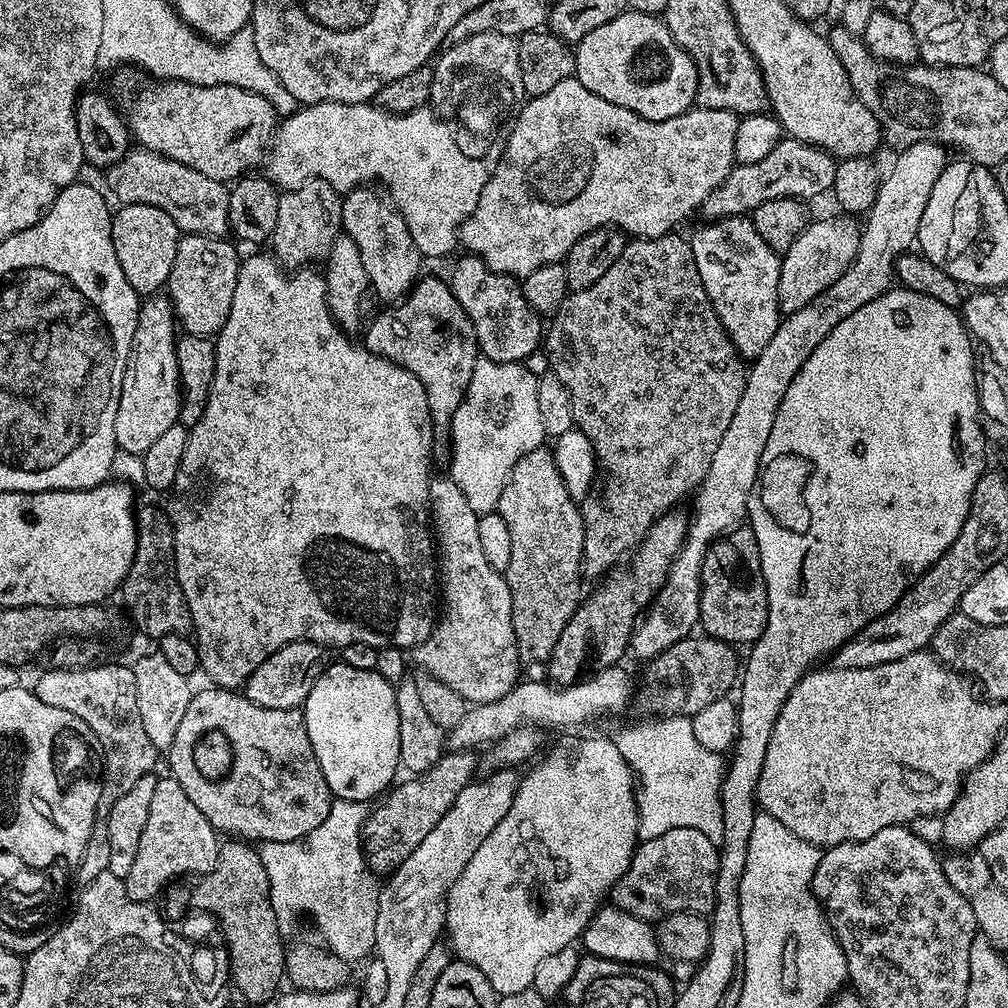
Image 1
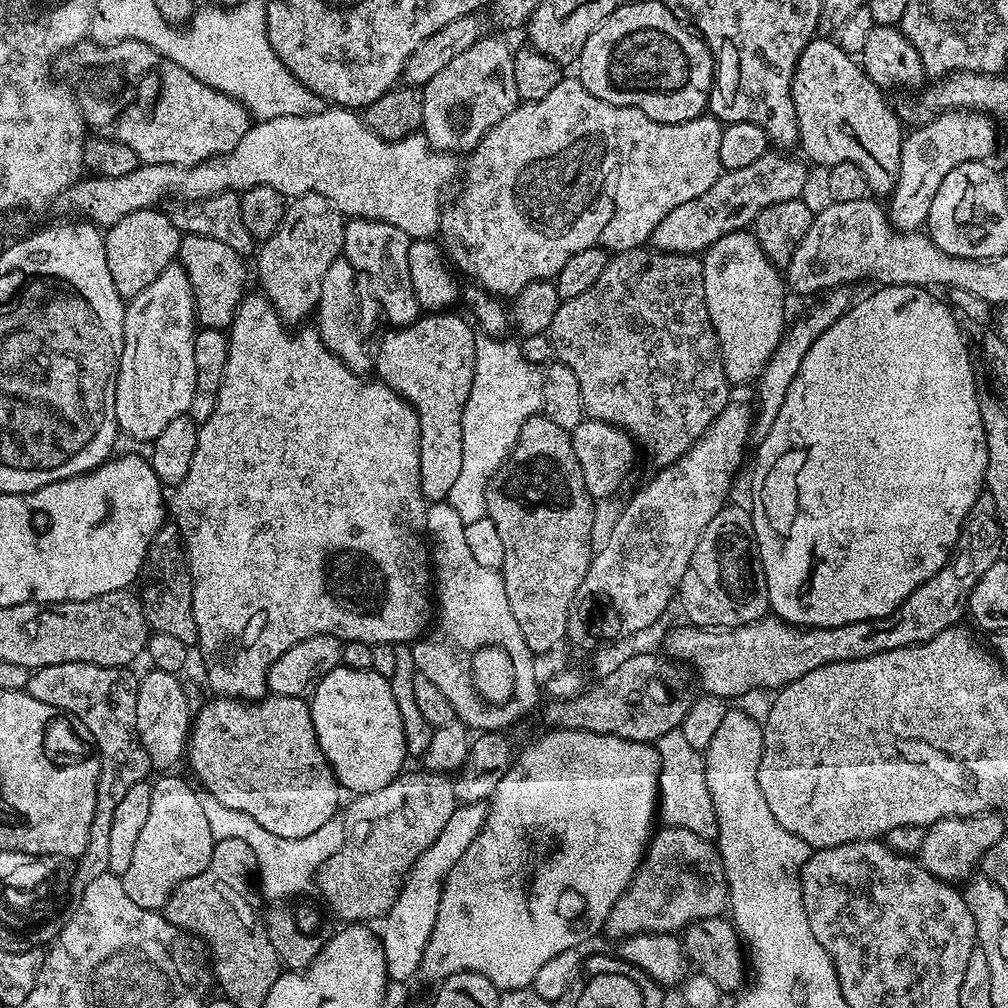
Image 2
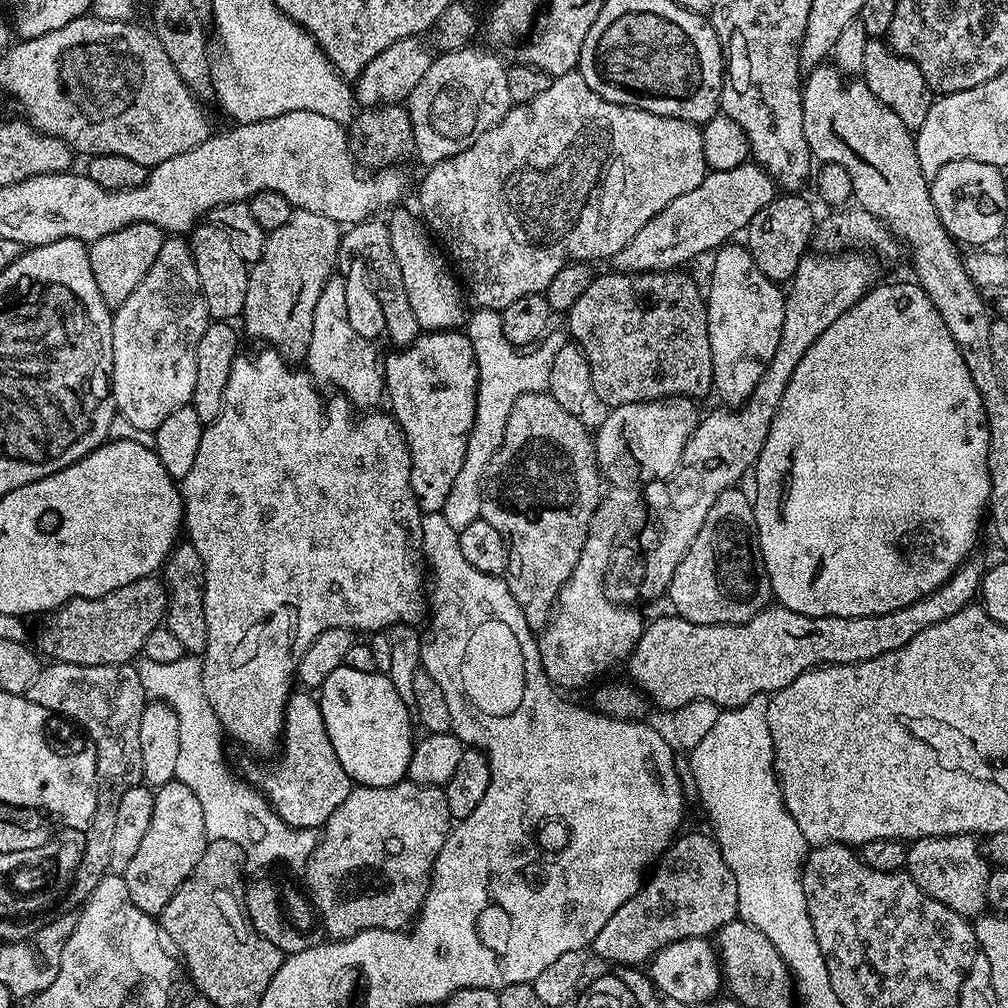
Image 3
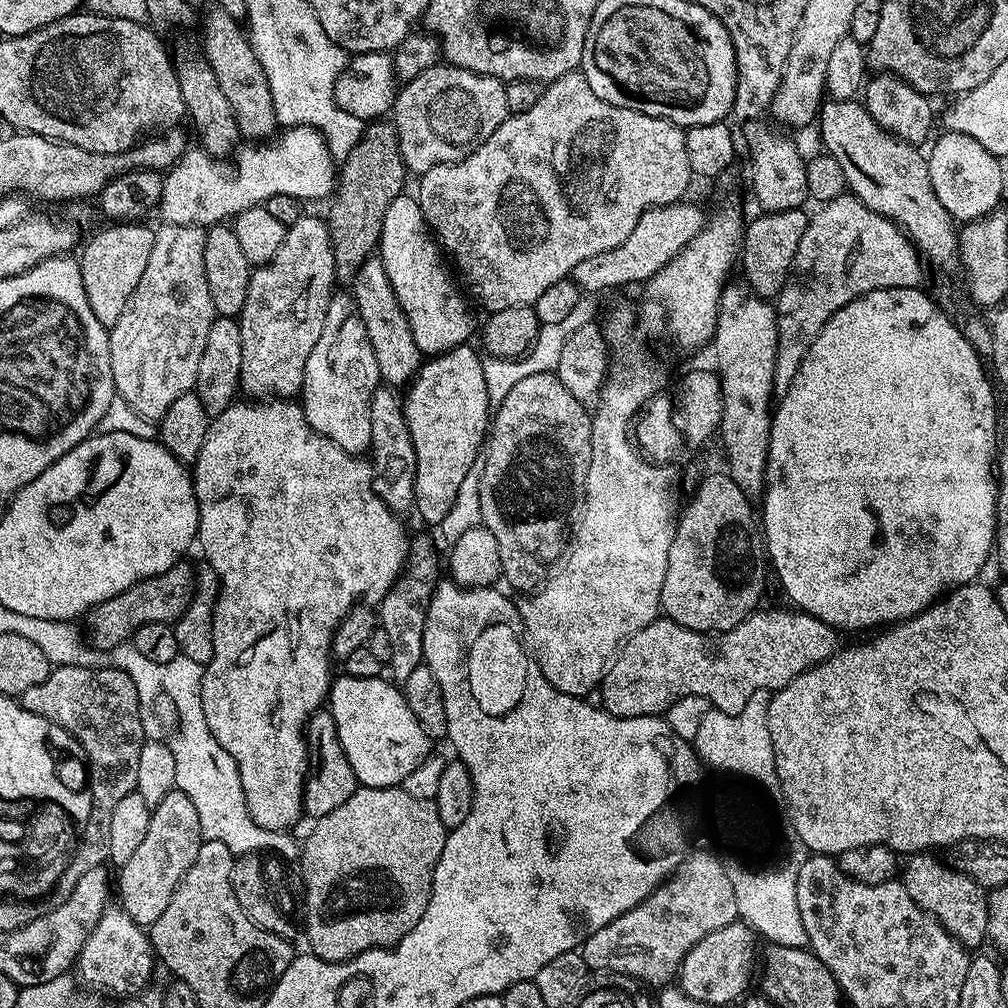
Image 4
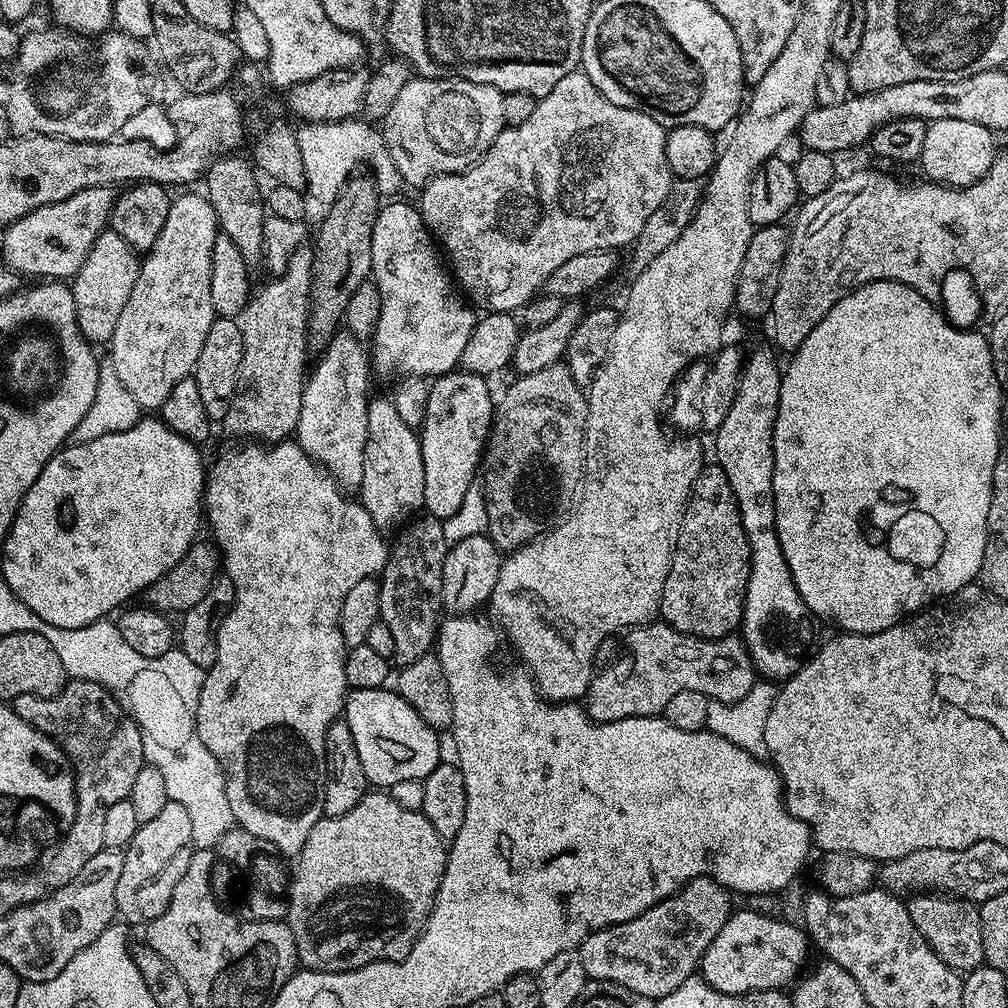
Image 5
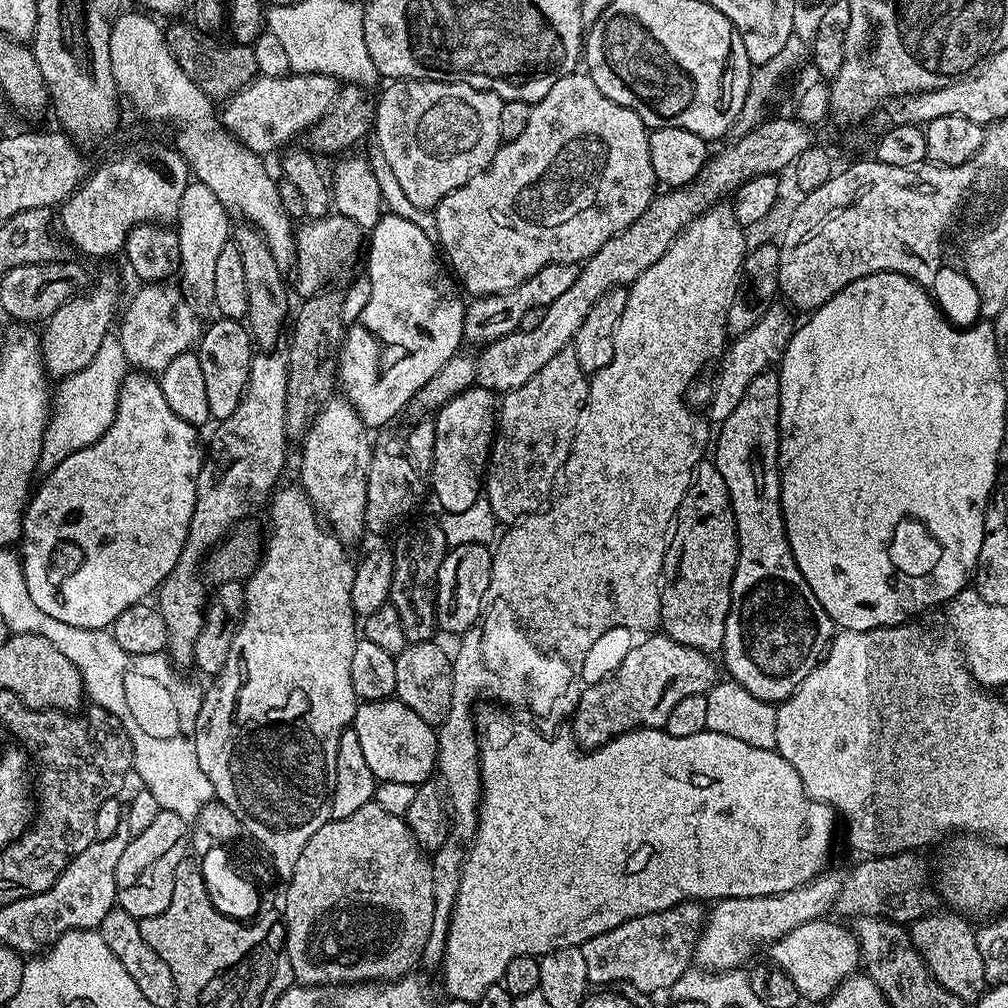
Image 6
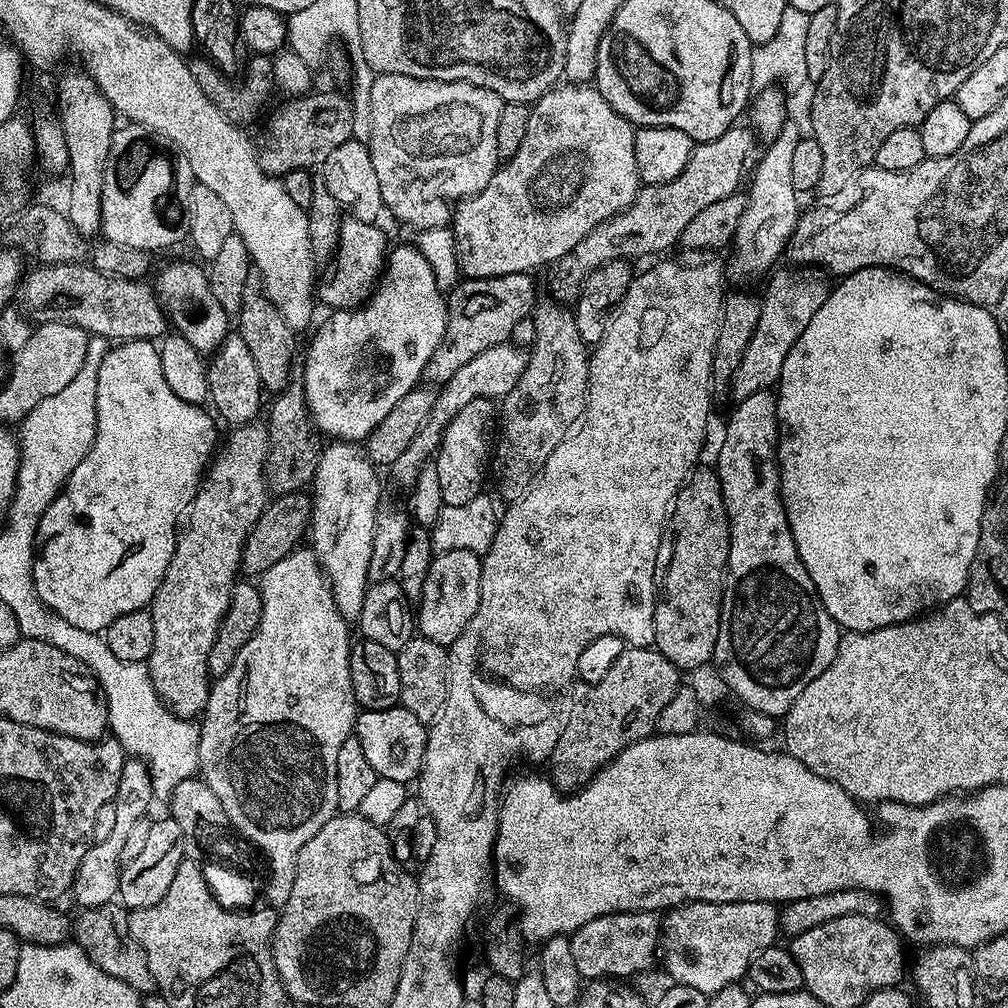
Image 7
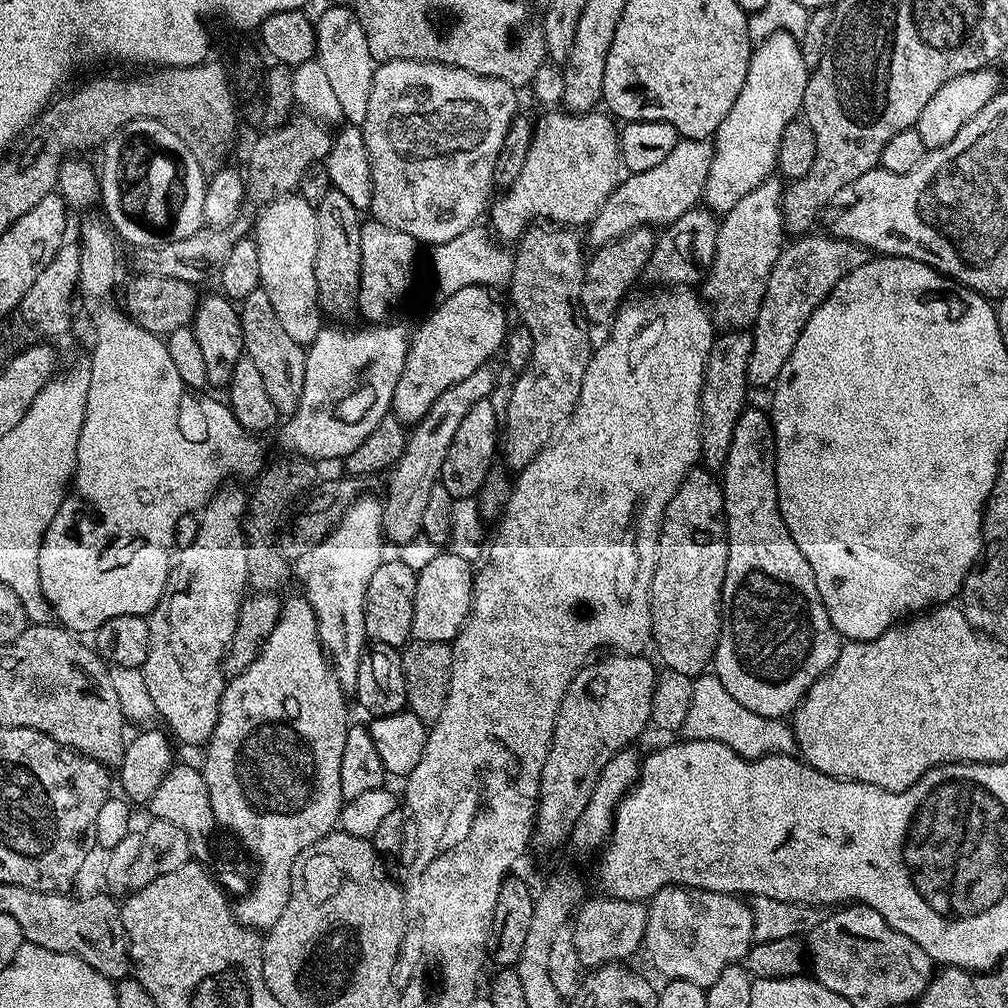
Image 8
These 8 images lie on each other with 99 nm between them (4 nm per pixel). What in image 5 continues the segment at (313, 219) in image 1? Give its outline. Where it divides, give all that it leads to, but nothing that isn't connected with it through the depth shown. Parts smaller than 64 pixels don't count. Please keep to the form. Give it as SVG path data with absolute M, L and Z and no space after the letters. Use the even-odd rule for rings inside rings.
M301 246L294 250L294 254L290 258L290 262L286 266L286 270L278 277L269 279L269 284L265 286L265 288L257 287L255 291L253 291L252 295L248 298L248 305L244 307L242 310L242 314L238 318L238 323L240 325L240 329L242 330L242 366L238 366L238 382L236 383L236 393L234 394L234 398L230 402L230 410L226 410L226 418L222 421L222 428L225 428L226 431L229 432L232 436L240 436L236 438L243 438L245 441L248 442L279 442L282 440L287 440L289 437L293 435L296 431L296 427L298 426L298 418L302 414L302 394L304 393L304 382L306 379L306 368L304 372L304 363L310 359L310 353L308 350L308 306L312 299L312 258L314 252L311 247Z

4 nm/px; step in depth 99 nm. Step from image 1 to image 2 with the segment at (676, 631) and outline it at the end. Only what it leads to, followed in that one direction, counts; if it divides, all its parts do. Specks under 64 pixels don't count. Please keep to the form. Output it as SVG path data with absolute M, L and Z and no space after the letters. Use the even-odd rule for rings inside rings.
M971 110L942 112L930 122L913 127L905 135L898 178L886 200L892 227L898 232L923 229L928 222L930 202L934 202L934 194L938 194L942 178L946 178L954 166L962 166L962 162L987 161L988 155L996 148L996 132L998 128L993 117ZM841 286L823 293L815 301L817 304L805 314L804 320L796 320L793 324L791 321L785 327L784 336L778 342L766 370L754 385L756 391L754 432L757 437L764 437L770 430L774 418L778 418L778 410L782 410L782 401L786 399L786 390L790 382L794 382L794 374L798 374L798 366L802 366L802 358L806 358L806 350L810 350L810 346L814 346L814 342L818 342L818 338L822 338L822 334L826 334L826 330L830 330L830 326L834 326L834 322L838 322L838 318L842 318L842 314L846 314L852 307L854 303L852 291L851 287Z

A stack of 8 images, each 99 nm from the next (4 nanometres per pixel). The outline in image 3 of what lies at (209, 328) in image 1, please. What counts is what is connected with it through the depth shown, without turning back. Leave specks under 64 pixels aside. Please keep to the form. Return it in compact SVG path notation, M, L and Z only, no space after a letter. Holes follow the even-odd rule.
M201 222L192 229L190 243L194 254L194 266L198 266L198 282L202 282L202 294L206 298L206 310L216 322L232 322L243 313L246 302L246 286L250 266L234 250L230 238L218 226Z

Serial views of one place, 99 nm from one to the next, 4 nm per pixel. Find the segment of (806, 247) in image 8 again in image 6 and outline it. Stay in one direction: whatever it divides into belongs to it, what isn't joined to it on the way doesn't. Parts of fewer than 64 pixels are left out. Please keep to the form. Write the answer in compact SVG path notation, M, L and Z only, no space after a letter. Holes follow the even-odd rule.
M783 303L772 304L770 310L766 310L766 314L762 314L762 318L758 318L758 322L754 322L754 326L746 330L746 334L735 337L725 347L718 360L720 373L716 376L716 385L712 388L712 401L708 404L708 412L706 411L707 419L713 425L723 424L726 418L730 418L730 414L734 414L738 402L742 402L742 397L746 395L746 386L750 386L750 382L754 382L758 374L779 365L794 331L794 323L792 324L787 311L789 312L789 309Z

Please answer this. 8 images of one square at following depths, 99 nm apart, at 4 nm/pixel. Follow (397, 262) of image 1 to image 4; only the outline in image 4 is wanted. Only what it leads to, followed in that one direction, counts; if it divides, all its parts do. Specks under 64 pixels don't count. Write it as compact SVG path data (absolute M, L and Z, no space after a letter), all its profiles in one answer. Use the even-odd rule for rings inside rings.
M378 258L365 260L355 276L351 277L350 284L350 295L356 302L356 311L366 326L370 346L374 346L374 354L378 358L381 381L388 386L407 385L420 368L422 354L414 342L414 334L402 306L398 306L394 286L390 286L390 278L386 278L384 264Z

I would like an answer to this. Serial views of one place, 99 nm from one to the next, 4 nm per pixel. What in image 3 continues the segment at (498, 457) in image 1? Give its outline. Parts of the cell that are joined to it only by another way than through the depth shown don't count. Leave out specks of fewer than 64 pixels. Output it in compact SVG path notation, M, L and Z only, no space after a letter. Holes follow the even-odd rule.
M477 307L466 321L466 335L474 346L478 362L476 417L470 438L466 442L466 458L462 462L462 470L458 470L458 478L454 478L454 486L446 497L443 511L446 522L450 522L450 526L454 526L458 533L466 530L470 522L480 519L480 486L484 482L484 471L490 458L494 458L494 454L500 451L514 402L518 402L518 398L524 394L548 390L554 354L566 342L565 333L556 331L549 331L539 345L531 350L517 350L502 330L502 318L497 309Z

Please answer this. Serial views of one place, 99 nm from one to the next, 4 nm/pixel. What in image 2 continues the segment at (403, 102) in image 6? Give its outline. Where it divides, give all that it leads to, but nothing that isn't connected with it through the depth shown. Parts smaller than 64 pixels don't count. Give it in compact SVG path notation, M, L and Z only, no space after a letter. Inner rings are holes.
M489 34L474 42L470 50L458 54L450 66L438 70L438 74L423 85L422 134L439 152L467 153L521 103L514 86L513 49L508 48L506 41L494 37Z

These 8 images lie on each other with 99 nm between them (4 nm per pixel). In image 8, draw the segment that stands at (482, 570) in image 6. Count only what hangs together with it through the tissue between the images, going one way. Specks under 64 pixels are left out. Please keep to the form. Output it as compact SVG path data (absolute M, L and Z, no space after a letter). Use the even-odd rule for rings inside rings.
M456 550L437 551L434 559L427 566L422 566L422 570L416 573L413 641L447 644L455 640L456 635L464 628L472 609L473 579L473 565Z

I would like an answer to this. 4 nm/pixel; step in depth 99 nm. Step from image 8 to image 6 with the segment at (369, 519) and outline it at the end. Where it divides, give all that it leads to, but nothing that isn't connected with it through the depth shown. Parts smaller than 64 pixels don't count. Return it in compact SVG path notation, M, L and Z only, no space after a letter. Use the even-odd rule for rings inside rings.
M329 398L320 405L320 412L310 421L308 431L302 437L304 449L300 452L300 480L299 487L312 500L317 513L322 517L323 523L335 532L341 540L351 542L360 535L365 535L364 519L366 518L367 476L371 466L373 445L368 445L369 429L356 413L352 403L347 398Z

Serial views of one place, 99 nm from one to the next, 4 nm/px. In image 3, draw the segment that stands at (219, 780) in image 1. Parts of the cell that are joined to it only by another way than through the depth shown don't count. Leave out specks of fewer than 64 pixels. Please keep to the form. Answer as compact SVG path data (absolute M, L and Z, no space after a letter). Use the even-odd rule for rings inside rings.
M296 690L289 696L279 752L280 761L261 774L259 791L290 827L323 829L330 814L346 802L346 794L352 792L354 785L346 770L342 770L338 754L334 754L326 722L322 722L320 701L311 691Z

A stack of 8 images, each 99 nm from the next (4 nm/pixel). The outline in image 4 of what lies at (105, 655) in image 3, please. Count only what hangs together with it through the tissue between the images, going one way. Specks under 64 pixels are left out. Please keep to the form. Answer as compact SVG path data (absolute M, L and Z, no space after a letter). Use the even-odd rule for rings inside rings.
M181 562L170 566L170 570L162 570L162 574L130 586L114 598L106 598L106 602L102 602L97 608L91 608L86 614L87 643L97 651L110 652L119 644L131 641L135 632L150 622L172 624L184 613L186 606L190 606L195 589L193 565Z

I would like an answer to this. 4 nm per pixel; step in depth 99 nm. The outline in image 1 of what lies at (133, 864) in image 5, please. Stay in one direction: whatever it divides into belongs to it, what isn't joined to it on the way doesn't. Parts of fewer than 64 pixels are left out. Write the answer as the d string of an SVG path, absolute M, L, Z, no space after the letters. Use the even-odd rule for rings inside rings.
M164 774L164 777L161 775L154 786L150 818L146 818L146 827L142 829L134 867L123 880L126 894L141 902L152 902L156 895L159 897L173 883L171 880L175 876L188 876L191 872L209 872L216 865L220 846L218 833L206 818L206 814L202 814L202 810L198 810L198 806L190 802L186 790L178 786L171 774Z

